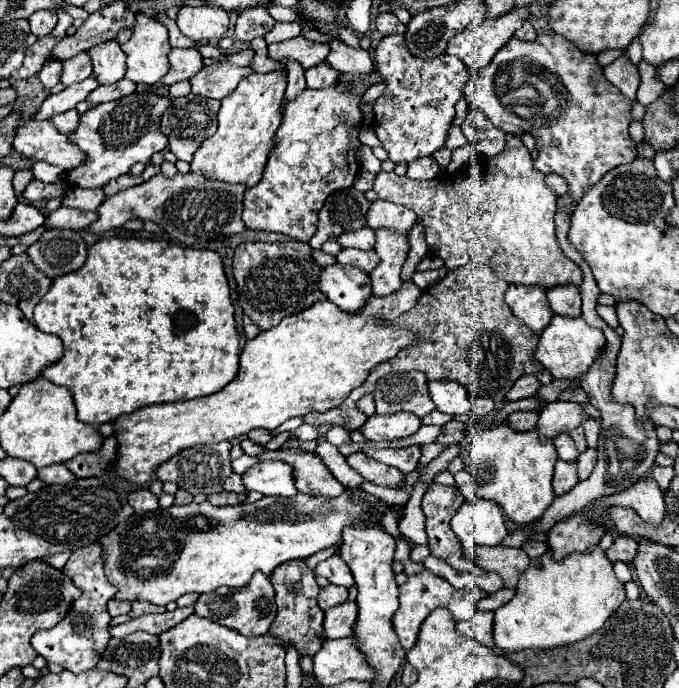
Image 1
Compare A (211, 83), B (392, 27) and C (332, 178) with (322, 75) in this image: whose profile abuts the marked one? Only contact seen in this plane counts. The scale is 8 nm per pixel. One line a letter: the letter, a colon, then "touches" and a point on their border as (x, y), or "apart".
A: apart
B: apart
C: touches (325, 87)

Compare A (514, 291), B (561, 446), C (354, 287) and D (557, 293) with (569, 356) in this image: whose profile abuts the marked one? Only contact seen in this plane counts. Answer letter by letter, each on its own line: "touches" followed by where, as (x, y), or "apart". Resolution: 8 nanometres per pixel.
A: touches (548, 324)
B: apart
C: apart
D: touches (567, 316)

